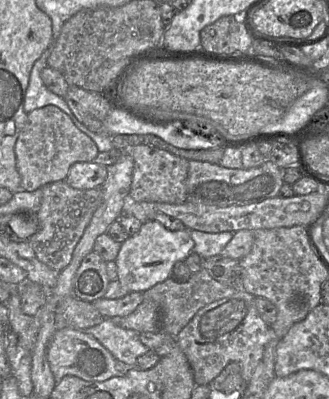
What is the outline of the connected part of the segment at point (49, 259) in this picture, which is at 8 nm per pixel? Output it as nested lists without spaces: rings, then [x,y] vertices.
[[[65,181],[49,183],[41,188],[42,201],[37,212],[39,229],[29,243],[42,263],[60,272],[71,262],[76,245],[101,204],[102,191],[100,188],[76,189]]]

